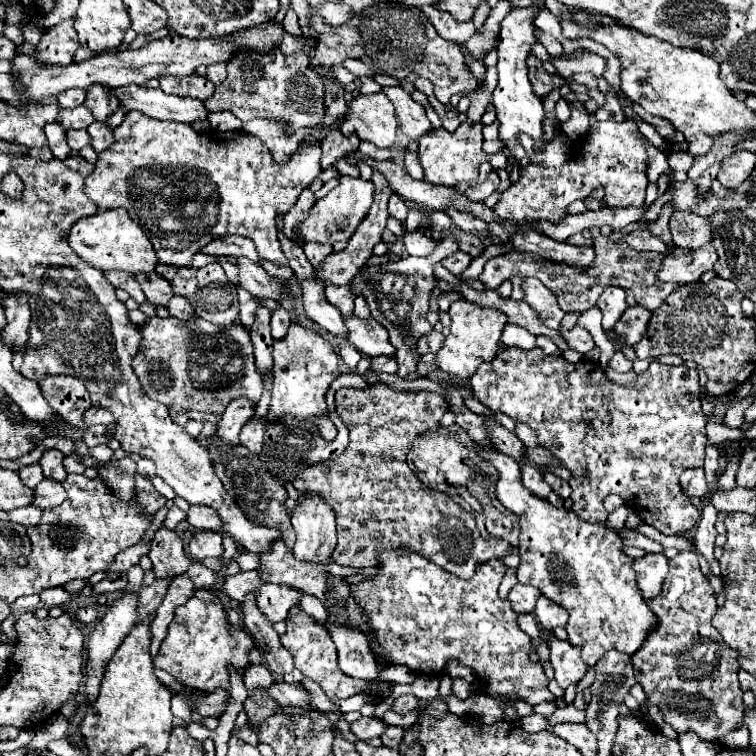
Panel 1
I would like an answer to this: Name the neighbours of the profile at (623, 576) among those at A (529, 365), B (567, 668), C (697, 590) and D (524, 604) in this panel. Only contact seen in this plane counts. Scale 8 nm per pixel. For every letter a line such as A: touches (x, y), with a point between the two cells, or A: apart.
A: touches (585, 520)
B: touches (580, 651)
C: touches (650, 630)
D: touches (532, 585)

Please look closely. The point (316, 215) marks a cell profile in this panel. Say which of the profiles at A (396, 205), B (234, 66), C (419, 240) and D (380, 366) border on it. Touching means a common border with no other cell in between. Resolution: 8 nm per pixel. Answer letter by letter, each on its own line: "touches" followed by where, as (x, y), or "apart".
A: apart
B: apart
C: apart
D: apart

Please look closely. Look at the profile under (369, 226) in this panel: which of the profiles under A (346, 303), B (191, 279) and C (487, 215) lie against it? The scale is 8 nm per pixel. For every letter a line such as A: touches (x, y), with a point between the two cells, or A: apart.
A: touches (337, 284)
B: apart
C: touches (385, 178)

